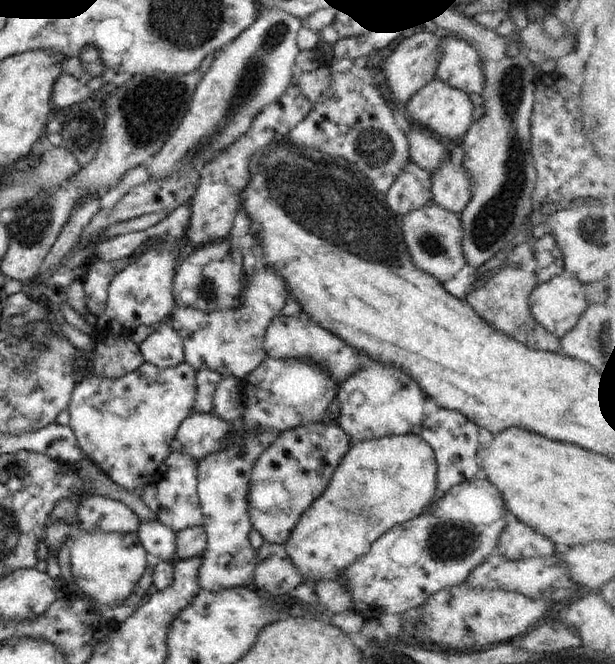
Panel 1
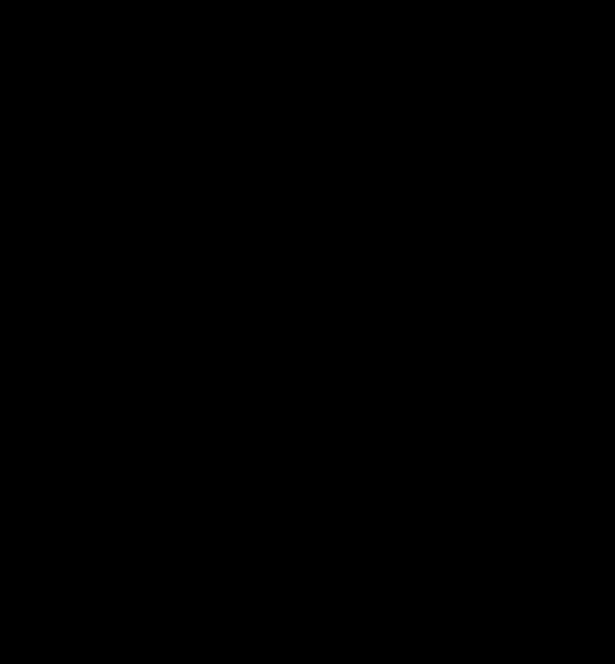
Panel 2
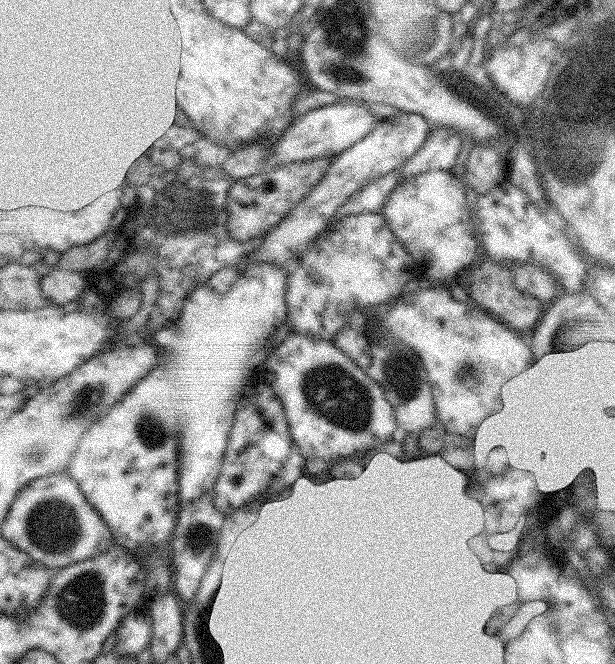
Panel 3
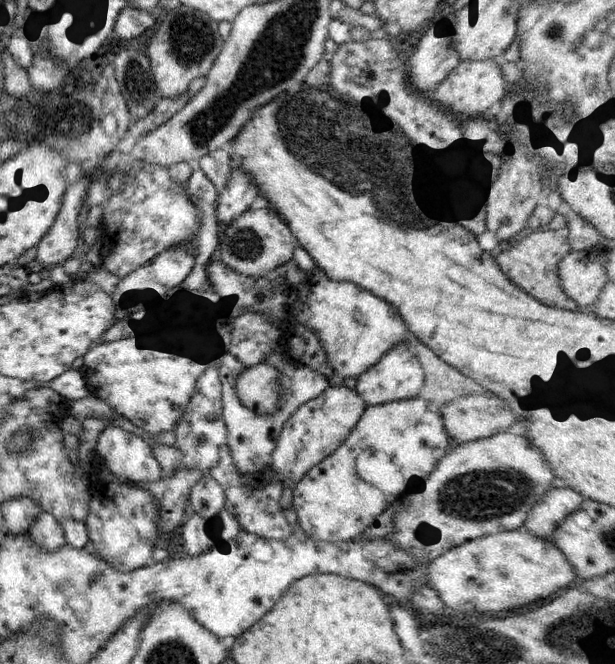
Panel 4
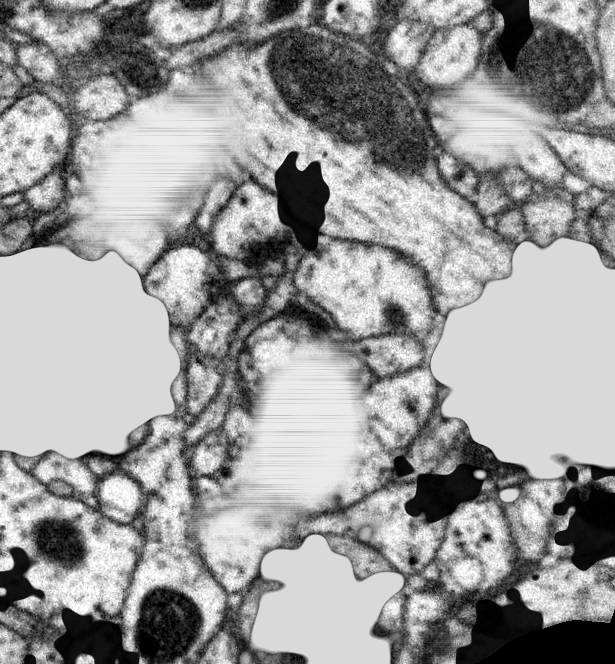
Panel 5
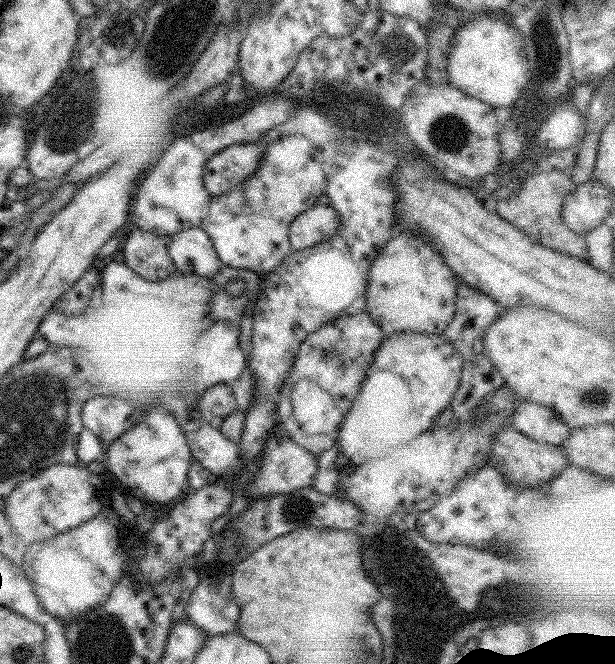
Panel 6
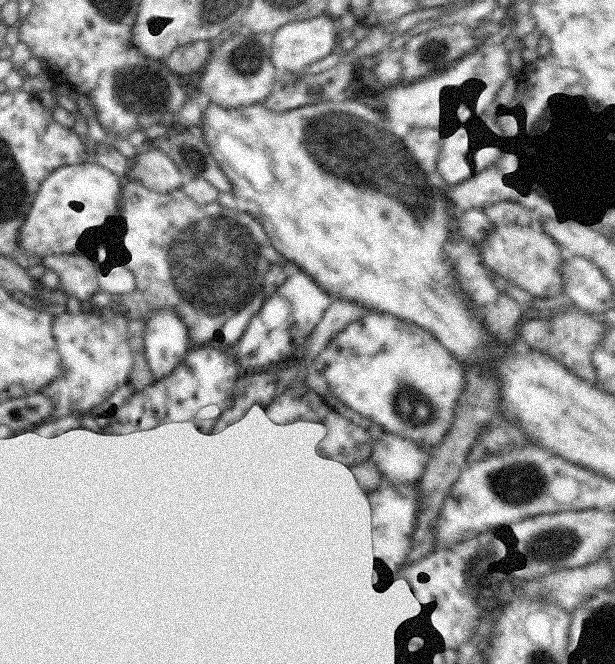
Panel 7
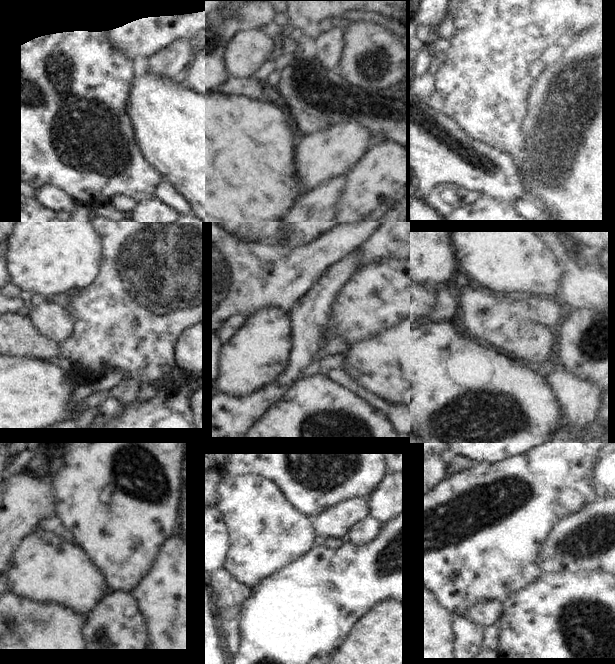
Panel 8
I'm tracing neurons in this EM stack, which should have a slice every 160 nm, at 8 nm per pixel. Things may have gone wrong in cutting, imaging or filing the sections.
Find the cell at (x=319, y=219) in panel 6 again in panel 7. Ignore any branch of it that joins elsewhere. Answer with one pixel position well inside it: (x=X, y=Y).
(x=409, y=383)

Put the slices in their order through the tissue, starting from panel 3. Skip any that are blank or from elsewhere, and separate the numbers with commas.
3, 8, 7, 5, 4, 1, 6

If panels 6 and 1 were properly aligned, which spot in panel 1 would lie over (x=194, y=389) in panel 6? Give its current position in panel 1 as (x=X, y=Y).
(x=154, y=491)

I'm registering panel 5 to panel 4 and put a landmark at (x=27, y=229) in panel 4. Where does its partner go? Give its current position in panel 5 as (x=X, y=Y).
(x=19, y=169)

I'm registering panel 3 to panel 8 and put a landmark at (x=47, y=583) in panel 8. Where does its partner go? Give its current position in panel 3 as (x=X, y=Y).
(x=38, y=527)

